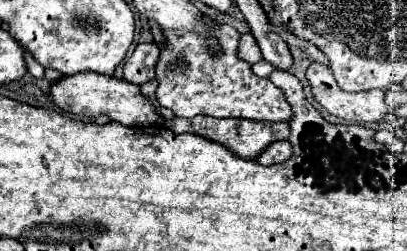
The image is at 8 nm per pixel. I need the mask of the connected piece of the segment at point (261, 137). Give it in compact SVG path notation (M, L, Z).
M205 115L193 117L193 119L175 117L173 127L171 127L171 121L167 121L167 129L175 131L175 133L193 133L199 137L207 137L209 141L225 145L233 155L237 155L241 159L255 159L267 145L289 137L287 123L267 123L267 121L247 121L247 119L213 119L213 117L205 117Z

